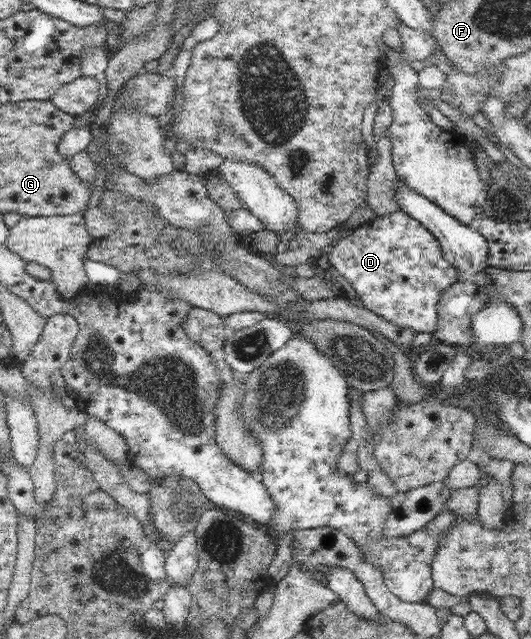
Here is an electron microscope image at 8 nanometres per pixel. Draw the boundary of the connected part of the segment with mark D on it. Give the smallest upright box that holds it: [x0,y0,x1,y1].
[327,209,458,334]

